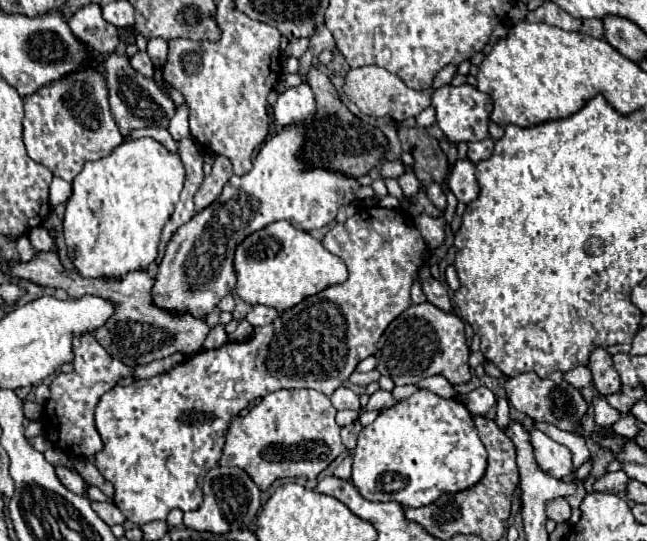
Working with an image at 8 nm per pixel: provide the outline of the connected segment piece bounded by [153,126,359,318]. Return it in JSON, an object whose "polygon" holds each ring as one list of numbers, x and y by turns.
{"polygon":[[287,126,269,138,249,174,231,176,221,196,197,212,169,242,161,266,157,268,157,282,153,288,153,302,167,310,189,310,197,318,205,318,235,284,237,274,233,268,235,248,253,232,271,222,287,220,297,230,323,228,333,222,337,210,355,200,357,180,329,174,329,170,301,170,297,154,303,146,303,126]]}

